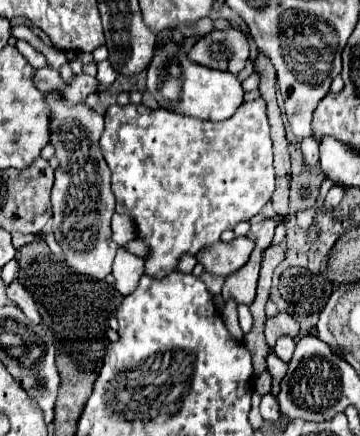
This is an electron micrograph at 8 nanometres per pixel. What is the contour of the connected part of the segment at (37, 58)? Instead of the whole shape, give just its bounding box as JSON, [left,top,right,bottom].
[17,40,47,68]

